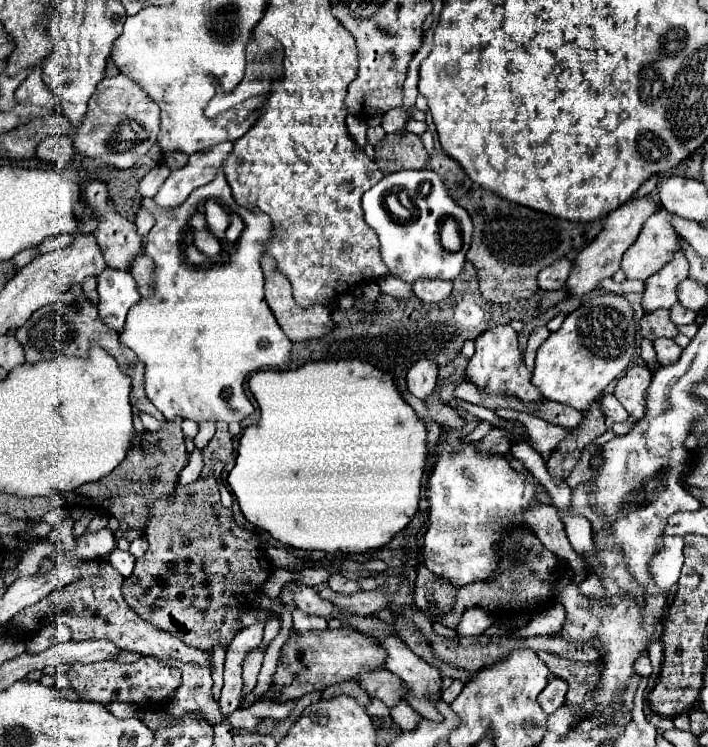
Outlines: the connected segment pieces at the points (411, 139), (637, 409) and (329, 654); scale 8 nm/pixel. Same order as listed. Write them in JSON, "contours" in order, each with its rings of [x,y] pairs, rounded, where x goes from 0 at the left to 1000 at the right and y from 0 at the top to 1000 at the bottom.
{"contours":[[[[565,173],[545,181],[528,194],[531,221],[540,232],[556,232],[562,226],[596,226],[605,221],[607,207],[602,205],[590,181]]],[[[893,489],[870,513],[867,529],[881,548],[895,558],[907,561],[912,548],[912,521],[921,510],[921,497],[912,489]]],[[[494,839],[415,847],[407,855],[407,863],[398,866],[395,880],[398,882],[393,885],[393,896],[384,906],[384,922],[393,930],[395,941],[407,936],[421,936],[441,925],[458,925],[460,920],[483,912],[506,909],[511,901],[537,896],[545,888],[545,871],[540,869],[540,863]]]]}

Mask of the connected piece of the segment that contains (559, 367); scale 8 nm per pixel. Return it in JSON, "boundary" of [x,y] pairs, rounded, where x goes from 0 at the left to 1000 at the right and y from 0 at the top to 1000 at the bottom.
{"boundary":[[[867,392],[828,398],[822,408],[797,427],[794,438],[777,446],[760,465],[751,513],[777,537],[805,542],[816,550],[833,548],[856,518],[890,489],[898,470],[898,440],[901,430],[884,398]]]}

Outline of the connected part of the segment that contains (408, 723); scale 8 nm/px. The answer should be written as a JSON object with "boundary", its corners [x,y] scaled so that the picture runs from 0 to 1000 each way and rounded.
{"boundary":[[[565,938],[554,952],[551,952],[556,968],[568,976],[568,979],[579,979],[590,973],[590,965],[596,963],[593,954],[588,954],[585,949],[579,949],[579,944],[573,944],[573,938]]]}

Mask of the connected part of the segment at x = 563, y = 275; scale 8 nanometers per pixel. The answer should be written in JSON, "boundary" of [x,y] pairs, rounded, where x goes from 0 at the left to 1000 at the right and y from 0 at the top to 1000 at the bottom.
{"boundary":[[[791,347],[791,349],[785,349],[782,355],[766,360],[766,363],[760,365],[763,387],[785,390],[785,387],[797,384],[799,376],[802,376],[805,363],[808,363],[808,349],[802,349],[802,347]]]}

